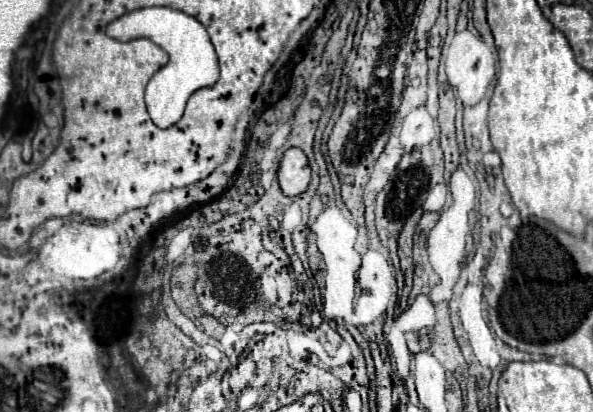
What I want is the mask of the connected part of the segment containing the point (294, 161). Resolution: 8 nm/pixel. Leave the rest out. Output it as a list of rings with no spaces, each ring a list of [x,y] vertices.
[[[288,148],[278,168],[280,190],[284,196],[298,196],[310,184],[308,158],[300,148]]]

